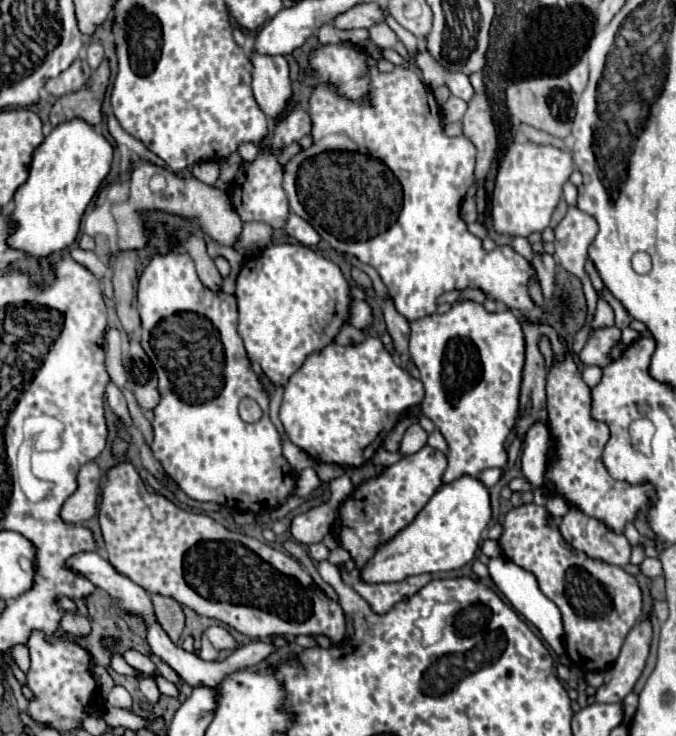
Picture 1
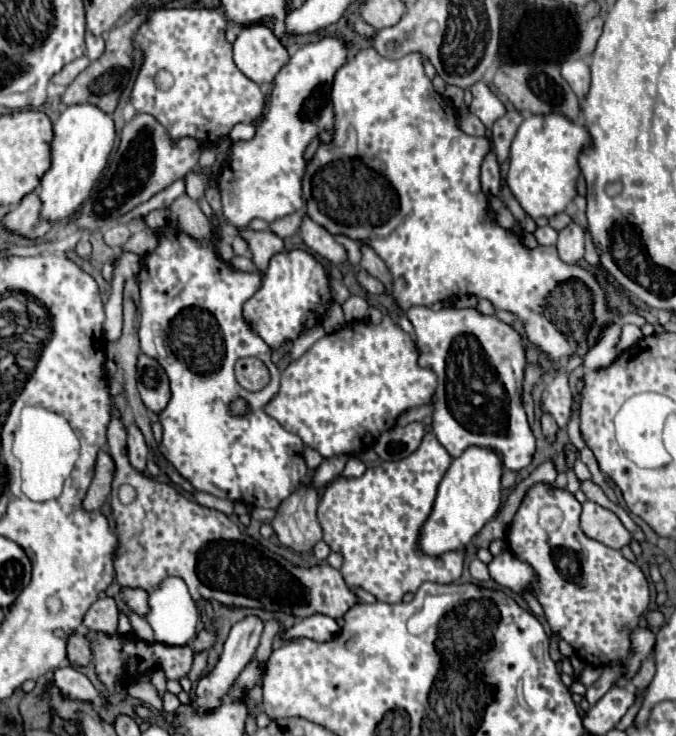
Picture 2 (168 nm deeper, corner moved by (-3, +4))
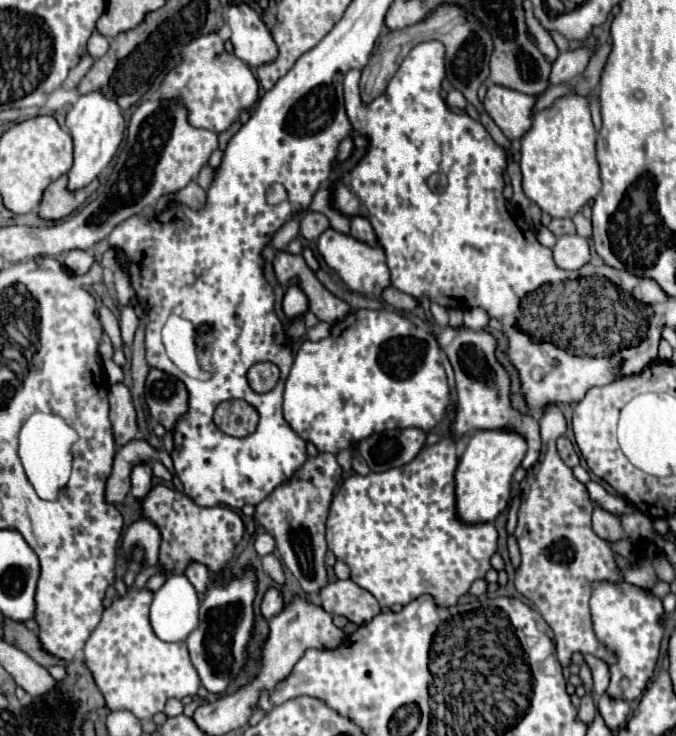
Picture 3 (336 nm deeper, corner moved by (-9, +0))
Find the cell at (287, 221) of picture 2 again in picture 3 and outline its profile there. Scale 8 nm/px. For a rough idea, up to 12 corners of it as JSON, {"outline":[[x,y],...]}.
{"outline":[[307,212],[301,218],[299,234],[305,240],[319,238],[329,220],[321,212]]}

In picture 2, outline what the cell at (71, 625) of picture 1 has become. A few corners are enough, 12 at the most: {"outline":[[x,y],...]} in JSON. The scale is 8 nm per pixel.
{"outline":[[73,634],[67,642],[67,658],[73,666],[91,662],[91,644]]}

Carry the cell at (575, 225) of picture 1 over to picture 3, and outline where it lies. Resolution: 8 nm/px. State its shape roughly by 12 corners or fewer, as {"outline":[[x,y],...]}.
{"outline":[[567,234],[553,246],[555,264],[577,270],[589,262],[589,242]]}

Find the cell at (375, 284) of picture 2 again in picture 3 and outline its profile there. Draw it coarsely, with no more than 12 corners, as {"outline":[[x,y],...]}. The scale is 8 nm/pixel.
{"outline":[[393,286],[381,292],[395,310],[411,310],[419,306],[415,298],[399,292]]}

